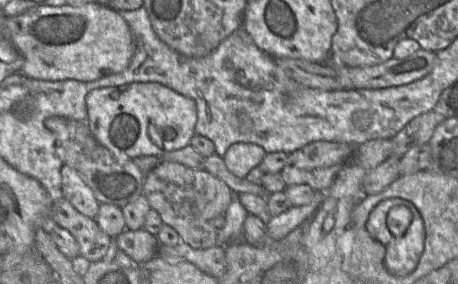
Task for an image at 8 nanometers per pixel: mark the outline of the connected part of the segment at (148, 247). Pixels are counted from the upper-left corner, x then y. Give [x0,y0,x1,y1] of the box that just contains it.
[113,228,158,263]

